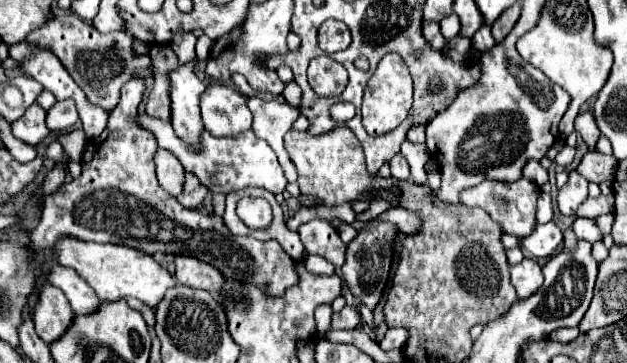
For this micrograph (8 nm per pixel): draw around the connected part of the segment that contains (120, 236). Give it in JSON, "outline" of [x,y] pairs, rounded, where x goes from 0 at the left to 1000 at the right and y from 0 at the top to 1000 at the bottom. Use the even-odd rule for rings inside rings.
{"outline":[[[211,215],[203,223],[191,251],[190,284],[174,317],[171,366],[158,394],[152,416],[152,388],[142,394],[145,405],[136,410],[129,455],[132,477],[113,504],[100,504],[88,532],[81,532],[72,548],[69,598],[59,620],[59,631],[49,647],[49,691],[62,697],[75,675],[91,669],[94,653],[120,653],[129,664],[152,664],[152,669],[187,669],[212,686],[225,686],[238,702],[244,697],[298,697],[305,708],[317,708],[321,719],[330,719],[343,730],[362,769],[391,774],[394,785],[413,785],[426,813],[451,813],[455,796],[470,785],[474,752],[470,752],[470,719],[458,708],[451,680],[432,658],[432,664],[410,664],[404,653],[375,653],[362,642],[362,625],[356,620],[356,603],[349,592],[327,592],[317,581],[298,581],[292,565],[279,554],[260,515],[250,504],[247,482],[247,410],[250,388],[234,366],[231,355],[222,355],[217,339],[220,292],[226,278],[231,248],[230,215]],[[193,416],[206,433],[206,444],[193,444]]]}

